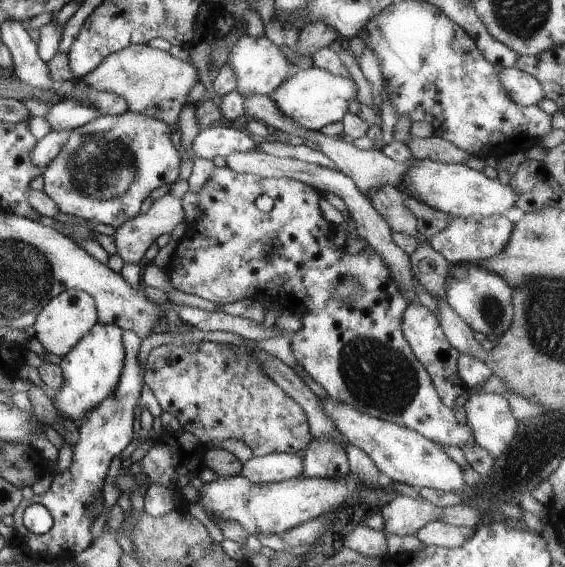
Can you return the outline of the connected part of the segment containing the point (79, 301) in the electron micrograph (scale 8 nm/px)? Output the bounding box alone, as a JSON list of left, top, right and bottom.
[33,289,98,357]

